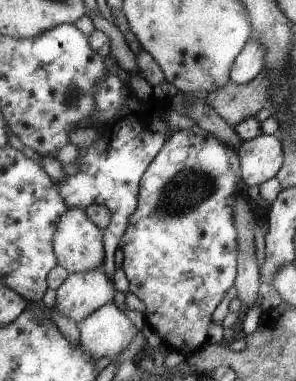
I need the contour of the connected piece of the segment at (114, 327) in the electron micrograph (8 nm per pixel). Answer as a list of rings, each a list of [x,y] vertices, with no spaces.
[[[114,302],[104,304],[80,326],[81,342],[96,359],[115,359],[139,332],[134,321]]]

